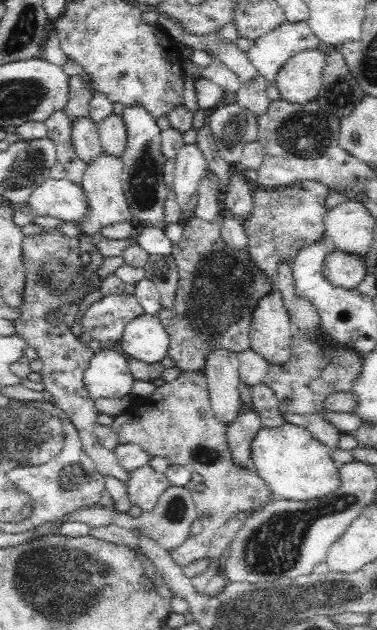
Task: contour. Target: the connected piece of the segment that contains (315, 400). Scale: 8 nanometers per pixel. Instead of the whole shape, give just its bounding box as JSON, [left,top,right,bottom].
[264,260,361,415]

